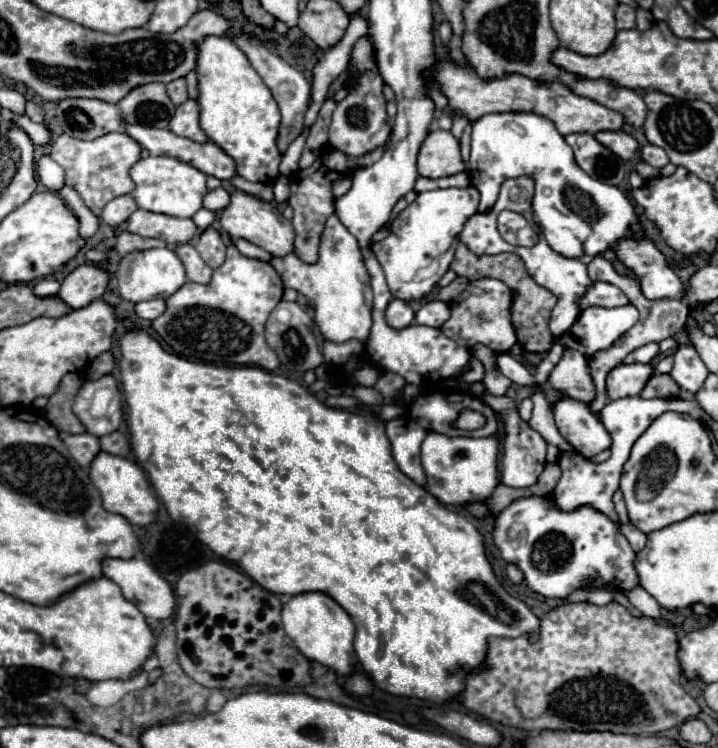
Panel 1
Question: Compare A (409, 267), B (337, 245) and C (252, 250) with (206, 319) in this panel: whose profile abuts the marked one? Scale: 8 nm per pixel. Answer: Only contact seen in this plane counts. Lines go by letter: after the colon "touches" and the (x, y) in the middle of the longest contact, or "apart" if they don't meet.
A: apart
B: touches (277, 273)
C: touches (248, 256)

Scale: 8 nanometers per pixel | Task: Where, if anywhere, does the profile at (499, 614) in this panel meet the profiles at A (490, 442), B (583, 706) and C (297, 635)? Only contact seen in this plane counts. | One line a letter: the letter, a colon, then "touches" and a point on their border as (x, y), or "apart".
A: touches (436, 499)
B: touches (487, 648)
C: touches (342, 608)

